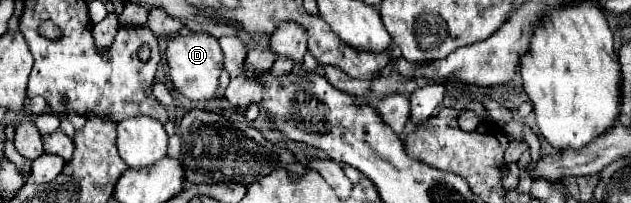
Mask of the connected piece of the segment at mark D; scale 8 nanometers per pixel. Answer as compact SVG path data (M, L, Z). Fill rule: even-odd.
M191 31L187 35L177 35L167 39L167 65L169 79L175 89L191 101L213 101L215 89L219 87L219 71L223 69L223 53L219 41L209 33Z

